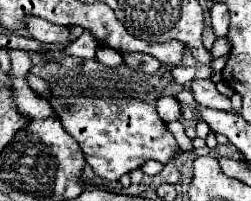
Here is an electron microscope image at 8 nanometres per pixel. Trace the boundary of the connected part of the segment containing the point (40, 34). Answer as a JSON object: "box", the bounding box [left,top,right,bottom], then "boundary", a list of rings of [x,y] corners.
{"box":[24,16,70,44],"boundary":[[[26,16],[24,28],[30,32],[32,38],[36,38],[40,42],[66,42],[68,44],[68,36],[70,36],[68,28],[50,24],[48,20],[44,20],[40,16]]]}

